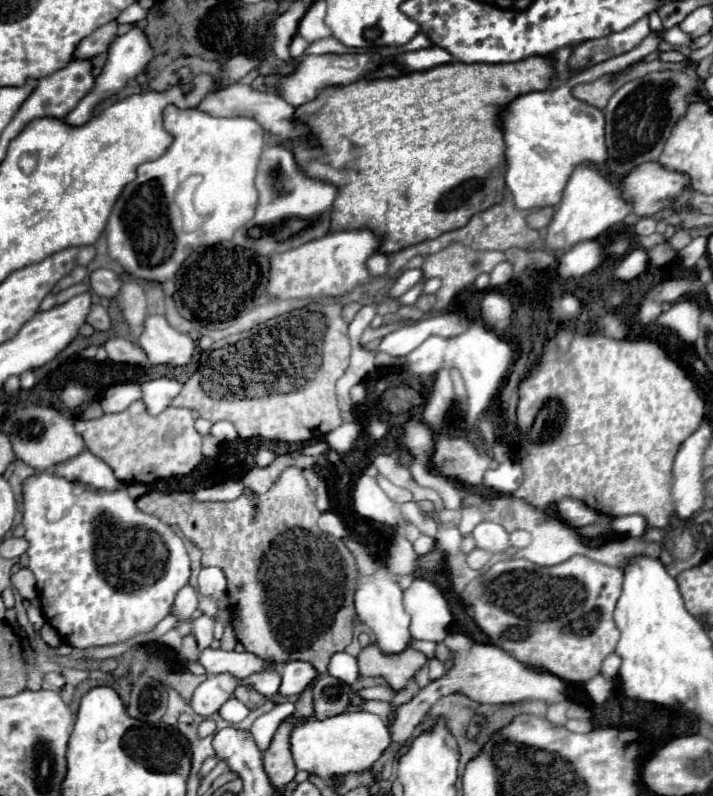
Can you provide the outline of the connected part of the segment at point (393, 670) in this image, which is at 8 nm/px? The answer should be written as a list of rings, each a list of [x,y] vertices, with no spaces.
[[[366,646],[358,656],[358,666],[362,676],[384,676],[394,692],[406,688],[410,680],[414,680],[416,672],[426,666],[428,658],[424,652],[410,648],[410,652],[402,652],[402,656],[382,656],[378,646]]]

